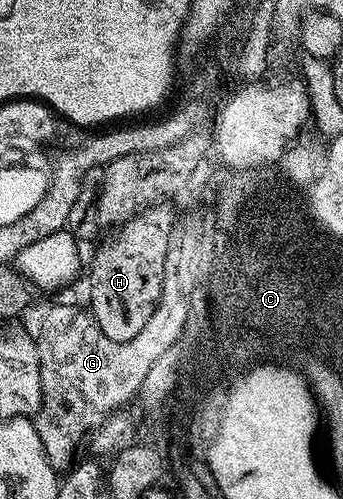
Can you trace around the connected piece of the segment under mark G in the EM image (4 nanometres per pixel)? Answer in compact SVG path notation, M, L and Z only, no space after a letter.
M177 246L170 247L171 255L167 255L168 263L164 267L163 302L154 309L154 313L142 325L142 329L130 341L110 341L106 333L98 325L91 310L75 307L72 303L60 303L52 307L44 315L40 323L38 346L40 348L40 376L42 377L42 405L40 412L34 417L38 437L42 437L42 445L46 449L46 457L57 473L64 473L73 466L77 458L76 446L82 444L91 436L105 419L130 399L137 398L141 390L146 373L151 365L170 345L174 345L181 338L184 331L184 322L188 319L188 311L184 302L193 298L192 271L189 271L187 259L176 259Z

